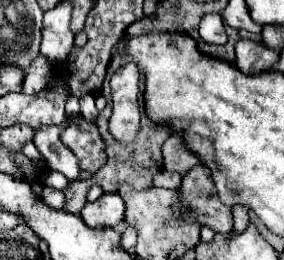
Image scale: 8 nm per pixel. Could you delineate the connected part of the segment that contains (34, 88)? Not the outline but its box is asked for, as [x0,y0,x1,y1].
[24,55,50,95]

